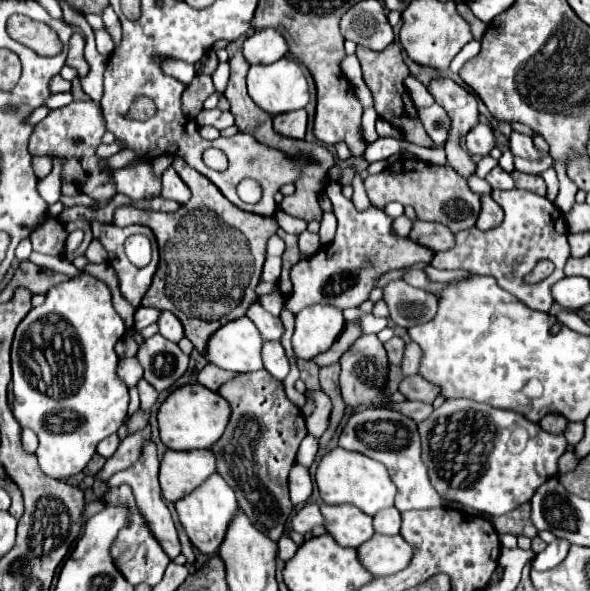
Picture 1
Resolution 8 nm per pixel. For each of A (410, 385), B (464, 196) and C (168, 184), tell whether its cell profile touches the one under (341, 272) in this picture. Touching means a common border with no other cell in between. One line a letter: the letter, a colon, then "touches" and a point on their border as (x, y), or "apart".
A: apart
B: touches (377, 207)
C: apart

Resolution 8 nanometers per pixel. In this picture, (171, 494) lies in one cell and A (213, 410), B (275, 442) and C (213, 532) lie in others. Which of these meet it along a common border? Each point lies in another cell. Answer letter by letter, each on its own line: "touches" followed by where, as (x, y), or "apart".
A: touches (188, 450)
B: touches (215, 459)
C: touches (197, 487)

